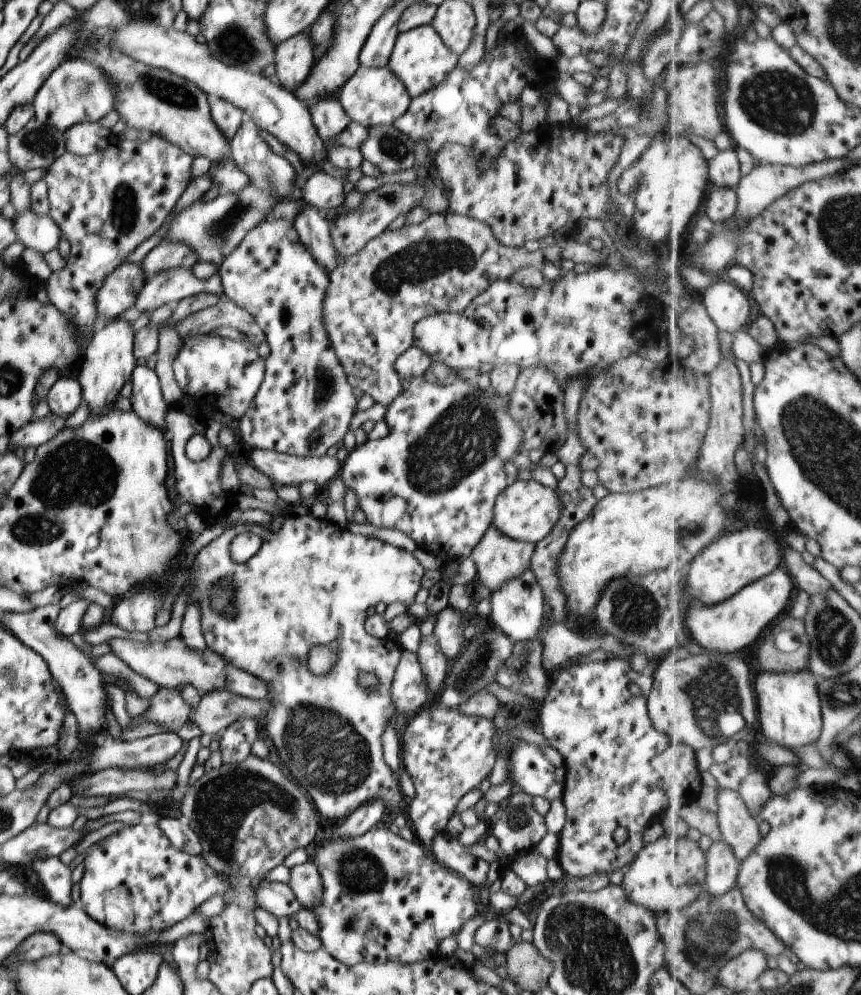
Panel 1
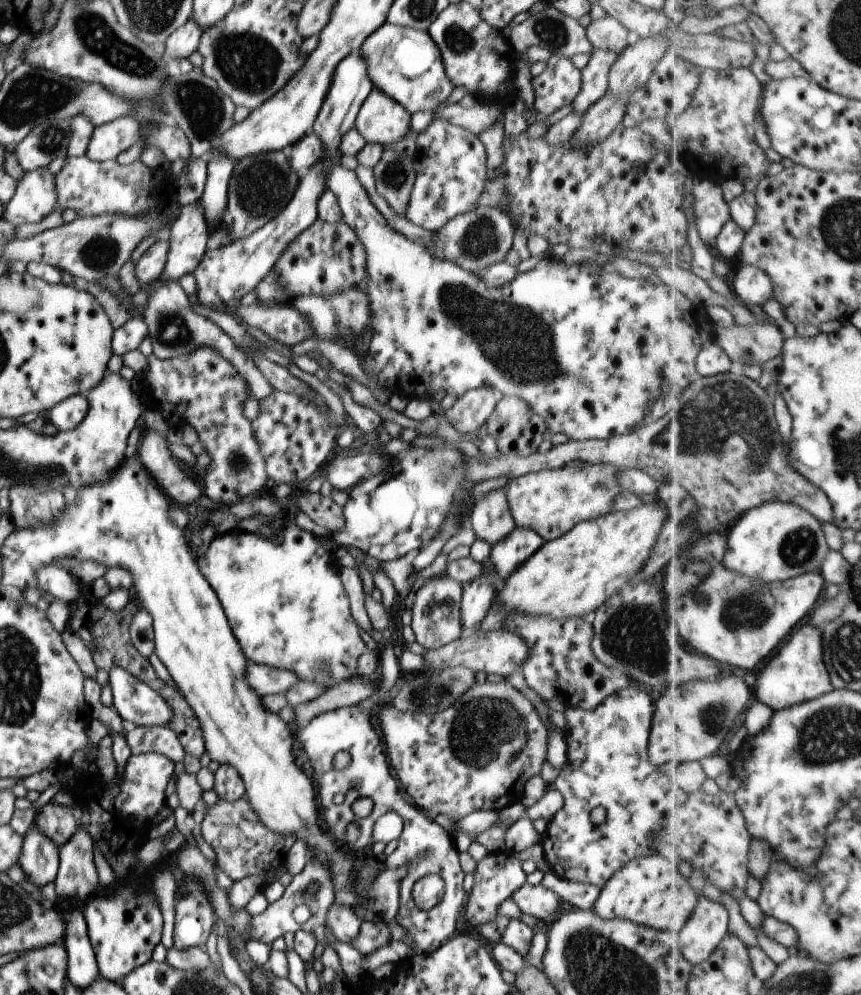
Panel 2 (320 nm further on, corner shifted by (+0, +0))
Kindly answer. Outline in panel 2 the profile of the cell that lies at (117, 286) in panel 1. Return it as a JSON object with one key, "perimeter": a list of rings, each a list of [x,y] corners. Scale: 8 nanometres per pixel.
{"perimeter":[[[167,237],[157,239],[141,255],[134,265],[134,273],[142,286],[159,278],[164,269],[166,254],[168,253]]]}

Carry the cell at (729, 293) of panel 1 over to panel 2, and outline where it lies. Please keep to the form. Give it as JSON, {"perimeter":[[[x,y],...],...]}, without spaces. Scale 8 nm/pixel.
{"perimeter":[[[743,265],[730,283],[731,291],[739,295],[749,306],[763,306],[775,298],[775,285],[771,276],[753,265]]]}

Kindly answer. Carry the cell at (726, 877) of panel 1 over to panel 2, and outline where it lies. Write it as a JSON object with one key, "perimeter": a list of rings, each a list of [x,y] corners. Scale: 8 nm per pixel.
{"perimeter":[[[700,896],[697,910],[680,930],[681,952],[693,966],[700,965],[719,948],[727,928],[729,914],[725,906]]]}

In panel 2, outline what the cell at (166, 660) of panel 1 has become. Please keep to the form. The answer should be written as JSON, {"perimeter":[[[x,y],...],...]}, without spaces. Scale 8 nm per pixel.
{"perimeter":[[[246,662],[246,681],[253,690],[261,696],[274,695],[277,693],[285,694],[299,678],[290,670],[268,667],[265,665]]]}

